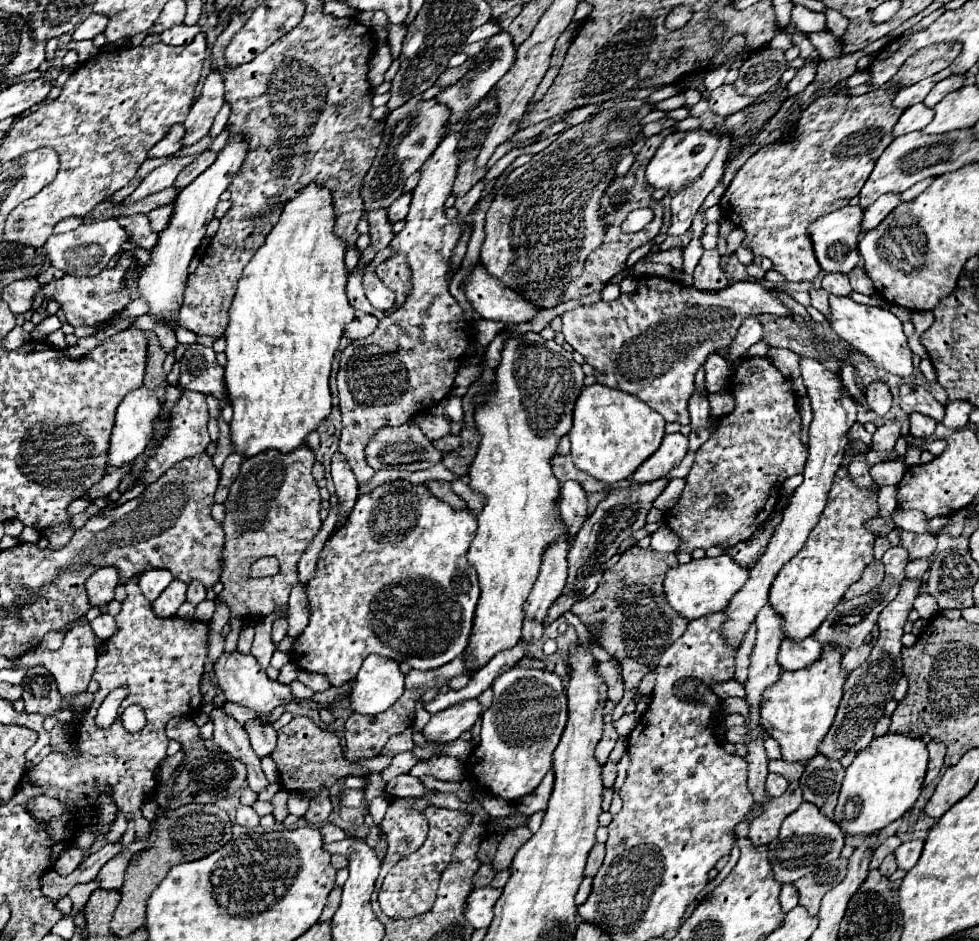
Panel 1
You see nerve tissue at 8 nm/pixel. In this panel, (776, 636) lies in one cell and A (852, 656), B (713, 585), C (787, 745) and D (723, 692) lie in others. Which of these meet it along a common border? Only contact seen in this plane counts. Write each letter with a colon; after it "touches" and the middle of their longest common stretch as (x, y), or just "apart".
A: apart
B: apart
C: touches (762, 697)
D: touches (745, 691)

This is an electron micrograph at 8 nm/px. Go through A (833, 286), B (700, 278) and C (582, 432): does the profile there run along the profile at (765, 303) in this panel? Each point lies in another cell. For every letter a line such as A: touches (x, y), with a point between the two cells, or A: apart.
A: apart
B: touches (711, 290)
C: touches (637, 397)

